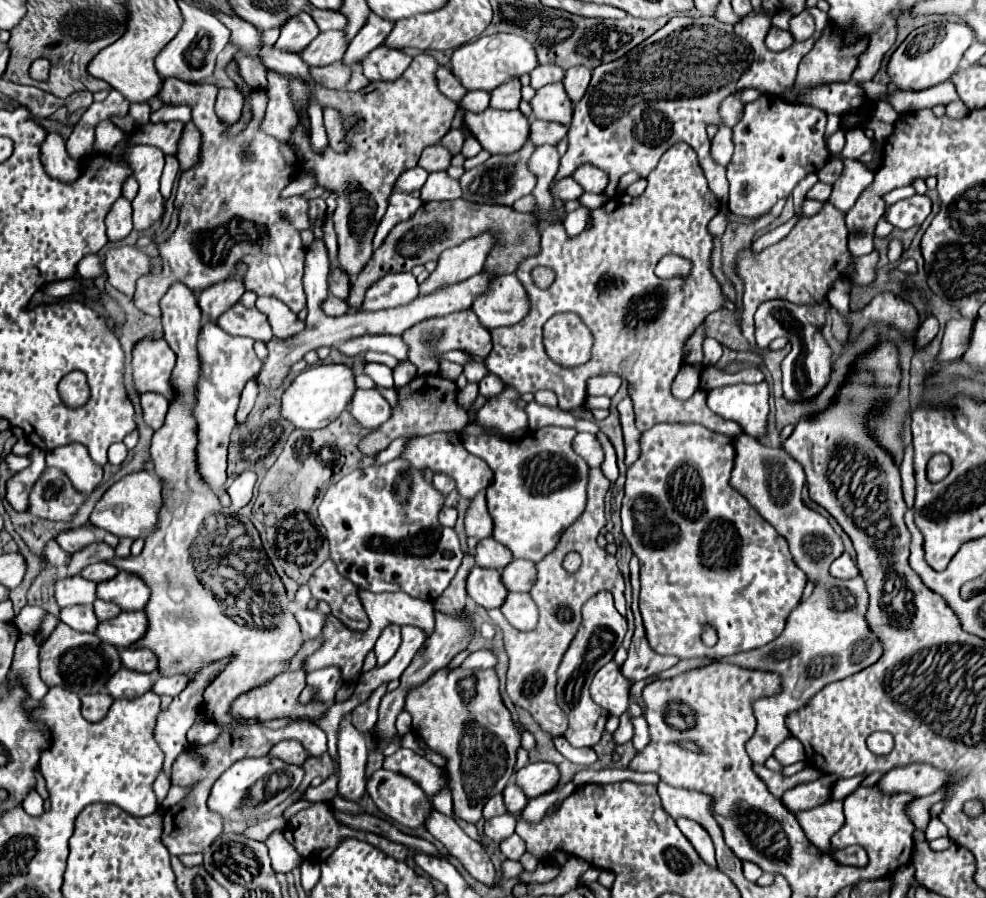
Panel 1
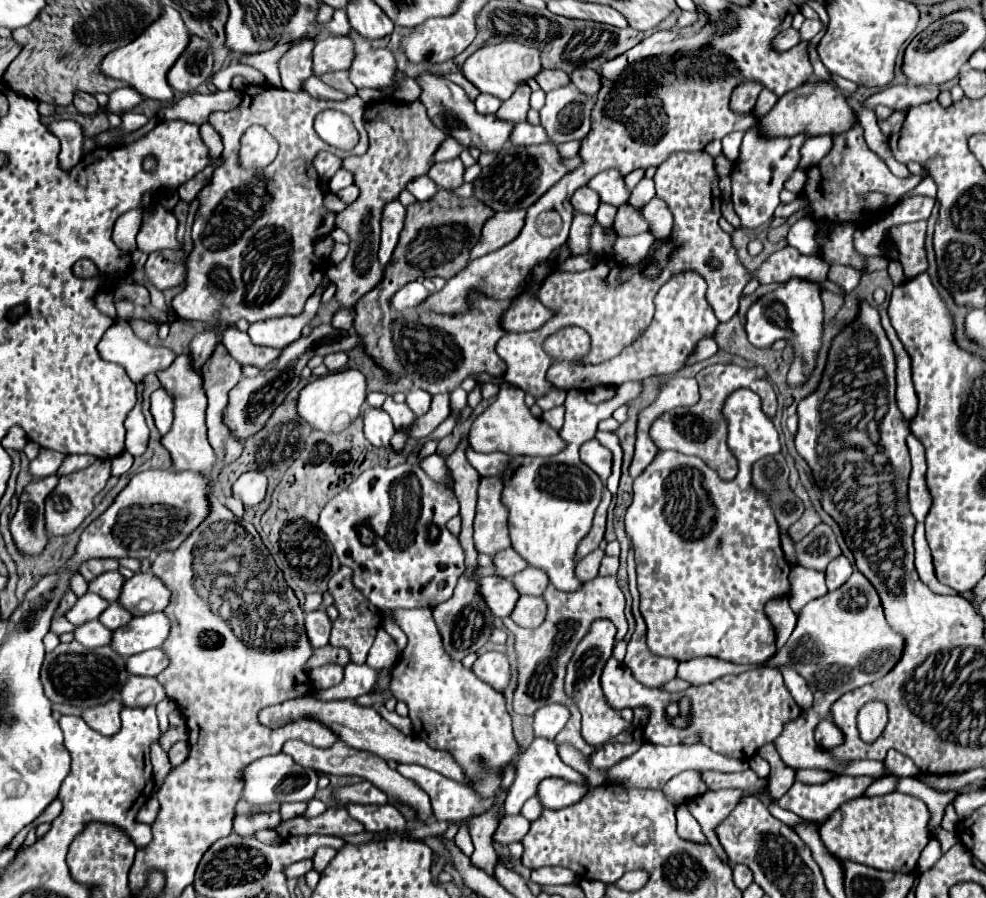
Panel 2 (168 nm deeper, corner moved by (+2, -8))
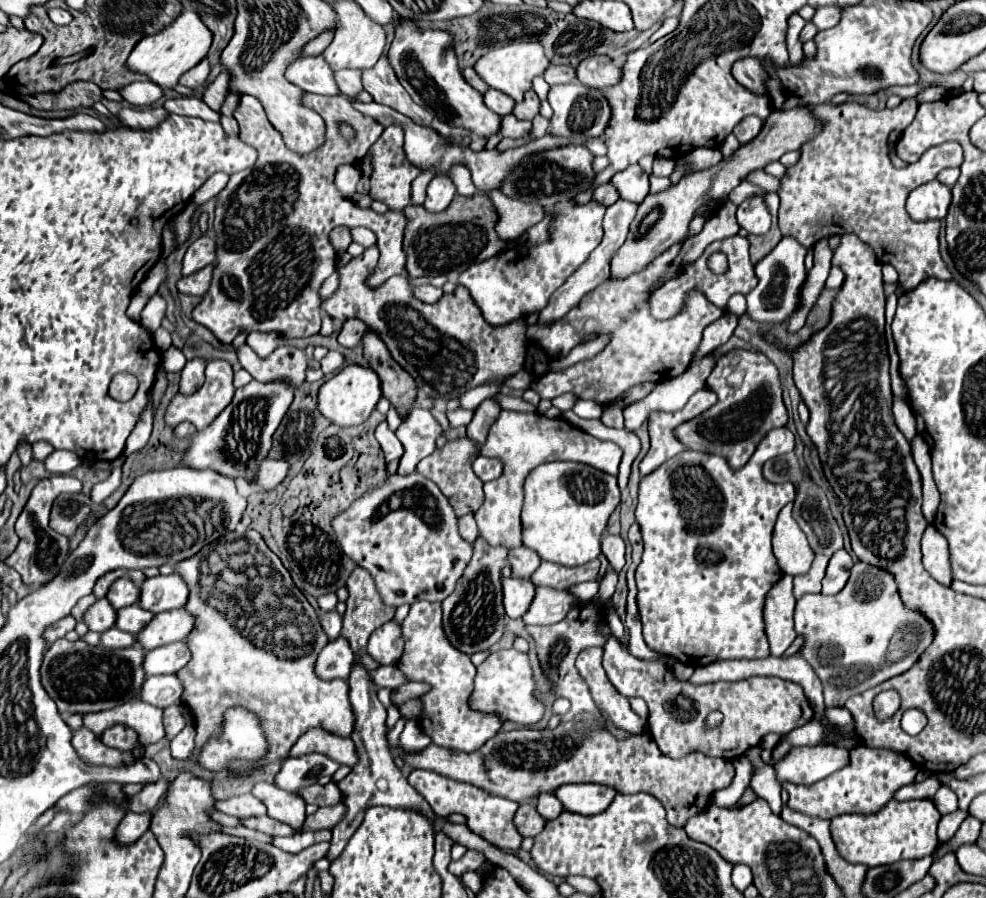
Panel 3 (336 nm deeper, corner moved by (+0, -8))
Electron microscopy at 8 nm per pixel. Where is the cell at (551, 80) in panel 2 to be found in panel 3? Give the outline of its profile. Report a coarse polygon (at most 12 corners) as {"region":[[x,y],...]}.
{"region":[[548,66],[544,80],[550,86],[568,84],[576,76],[570,66]]}

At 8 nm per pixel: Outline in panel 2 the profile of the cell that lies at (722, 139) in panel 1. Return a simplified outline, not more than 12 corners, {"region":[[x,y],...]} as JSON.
{"region":[[744,132],[722,138],[722,152],[730,160],[738,158]]}

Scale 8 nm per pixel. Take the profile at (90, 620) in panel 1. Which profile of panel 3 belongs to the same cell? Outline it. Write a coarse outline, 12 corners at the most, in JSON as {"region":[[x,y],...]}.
{"region":[[118,628],[100,634],[106,648],[126,648],[134,636]]}

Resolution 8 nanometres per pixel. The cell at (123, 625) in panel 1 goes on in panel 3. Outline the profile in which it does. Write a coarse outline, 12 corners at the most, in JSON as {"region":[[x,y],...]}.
{"region":[[186,610],[156,614],[136,634],[146,652],[184,640],[194,626]]}

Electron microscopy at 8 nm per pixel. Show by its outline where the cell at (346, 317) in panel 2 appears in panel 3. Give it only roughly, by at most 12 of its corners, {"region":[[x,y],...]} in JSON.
{"region":[[356,318],[346,320],[338,342],[346,348],[360,344],[366,324]]}

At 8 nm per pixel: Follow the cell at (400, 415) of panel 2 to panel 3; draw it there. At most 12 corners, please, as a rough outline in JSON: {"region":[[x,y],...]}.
{"region":[[412,408],[396,430],[404,446],[400,474],[434,452],[442,426],[428,410]]}

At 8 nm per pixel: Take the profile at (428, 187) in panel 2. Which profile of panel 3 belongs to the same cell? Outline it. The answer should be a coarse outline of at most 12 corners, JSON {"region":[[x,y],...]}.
{"region":[[434,176],[426,190],[424,208],[442,212],[456,188],[446,176]]}

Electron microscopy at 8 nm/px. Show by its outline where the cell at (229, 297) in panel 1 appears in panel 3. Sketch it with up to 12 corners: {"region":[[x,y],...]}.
{"region":[[206,358],[186,362],[180,380],[182,394],[200,388]]}

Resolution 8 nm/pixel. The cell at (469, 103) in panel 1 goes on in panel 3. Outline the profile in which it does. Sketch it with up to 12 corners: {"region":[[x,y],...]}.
{"region":[[492,90],[484,94],[484,104],[500,116],[510,114],[514,100]]}

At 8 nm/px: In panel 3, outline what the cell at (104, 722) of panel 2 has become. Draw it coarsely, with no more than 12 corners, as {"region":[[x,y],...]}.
{"region":[[124,724],[102,732],[102,742],[118,750],[138,746],[138,734]]}

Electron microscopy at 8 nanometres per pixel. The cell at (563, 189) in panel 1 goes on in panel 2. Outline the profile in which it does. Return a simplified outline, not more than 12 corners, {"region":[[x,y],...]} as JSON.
{"region":[[588,186],[576,190],[576,212],[596,214],[600,196]]}

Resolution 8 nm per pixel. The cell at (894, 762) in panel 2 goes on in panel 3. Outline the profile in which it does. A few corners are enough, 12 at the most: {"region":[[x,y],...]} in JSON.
{"region":[[860,744],[846,768],[784,784],[792,810],[830,820],[880,810],[918,768]]}

